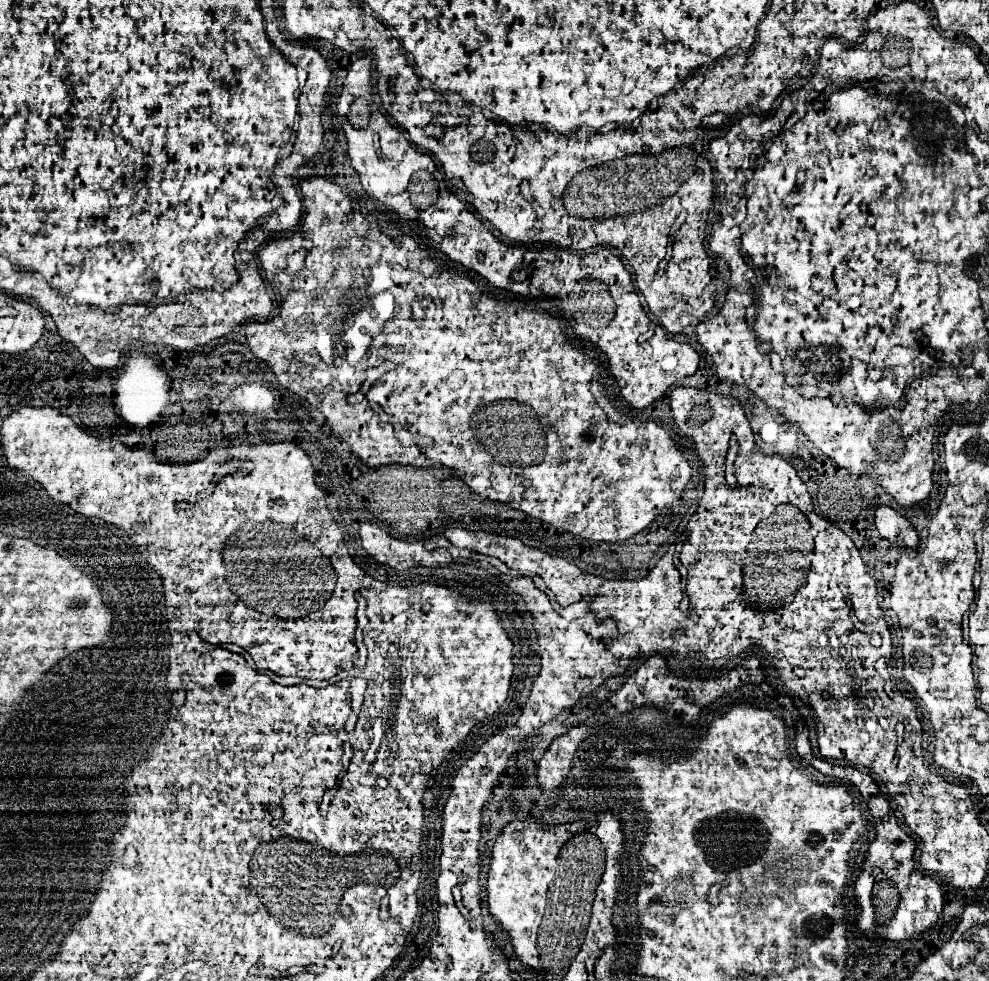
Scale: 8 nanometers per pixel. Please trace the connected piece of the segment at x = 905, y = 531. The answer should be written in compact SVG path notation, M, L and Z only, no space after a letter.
M883 504L875 510L875 528L885 540L889 540L895 546L903 546L903 548L919 546L919 536L913 524L891 506Z

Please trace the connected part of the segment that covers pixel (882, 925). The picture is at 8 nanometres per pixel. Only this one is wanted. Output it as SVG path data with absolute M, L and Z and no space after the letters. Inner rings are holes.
M815 757L815 759L817 768L823 768L823 772L839 772L843 780L849 780L853 784L855 792L863 792L863 800L867 800L867 808L871 808L871 818L875 816L875 822L867 824L877 826L877 840L871 842L867 860L863 864L863 872L855 884L855 900L859 904L859 928L865 930L869 938L883 934L887 936L887 940L893 942L905 942L911 940L913 936L927 932L941 914L943 886L935 878L915 868L913 864L913 854L917 848L915 840L909 838L909 834L903 832L899 824L895 824L895 812L881 794L877 782L873 780L873 774L859 770L855 766L829 764L823 758Z

